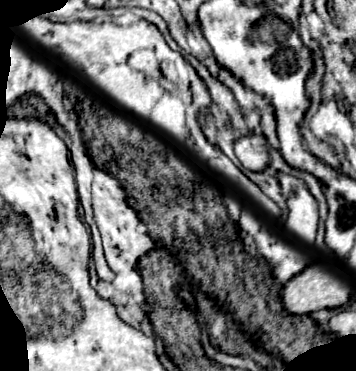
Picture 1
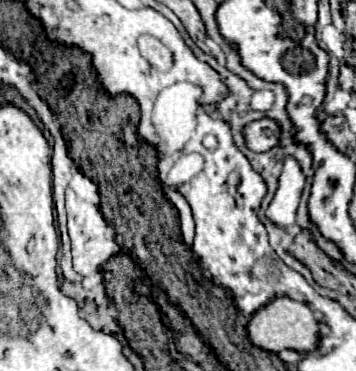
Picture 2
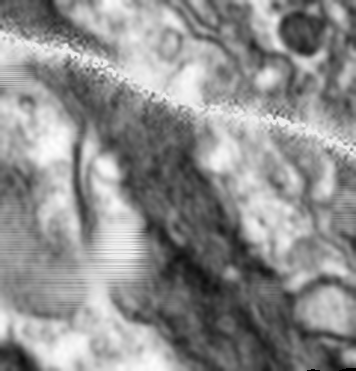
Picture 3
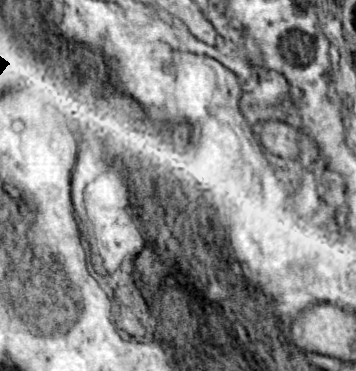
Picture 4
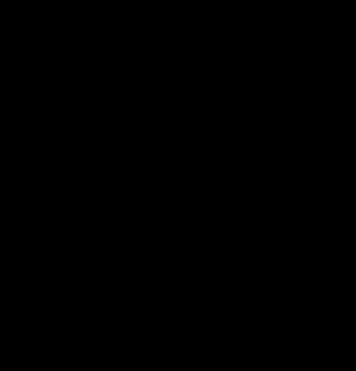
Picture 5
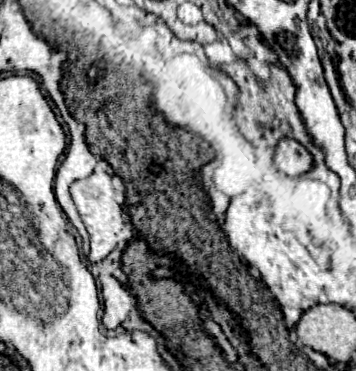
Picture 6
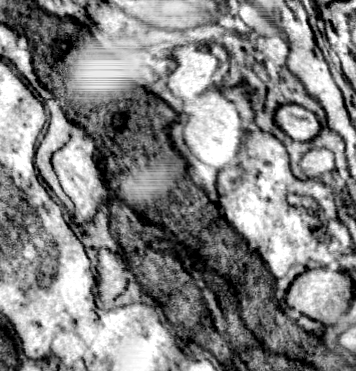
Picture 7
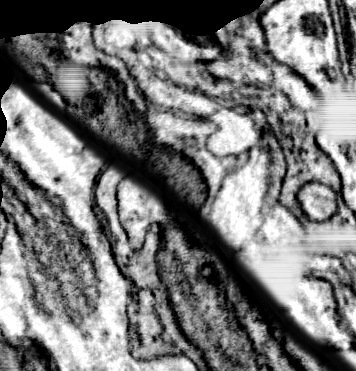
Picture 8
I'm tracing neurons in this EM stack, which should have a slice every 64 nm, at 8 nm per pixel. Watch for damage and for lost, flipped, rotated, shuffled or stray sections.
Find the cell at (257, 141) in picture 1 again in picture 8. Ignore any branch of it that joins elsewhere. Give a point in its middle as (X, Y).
(319, 203)

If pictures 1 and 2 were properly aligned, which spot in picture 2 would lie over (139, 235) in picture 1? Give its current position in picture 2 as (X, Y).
(102, 245)

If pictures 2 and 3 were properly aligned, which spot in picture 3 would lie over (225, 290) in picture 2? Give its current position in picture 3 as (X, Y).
(265, 273)

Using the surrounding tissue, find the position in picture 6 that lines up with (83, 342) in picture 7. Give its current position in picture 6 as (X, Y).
(89, 368)

